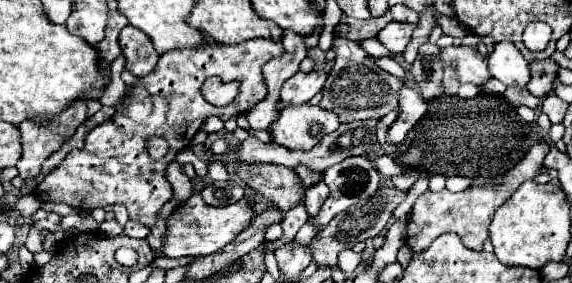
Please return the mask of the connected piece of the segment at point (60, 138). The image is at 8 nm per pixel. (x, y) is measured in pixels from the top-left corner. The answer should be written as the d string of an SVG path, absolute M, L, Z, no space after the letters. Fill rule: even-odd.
M76 101L76 105L68 105L60 117L48 121L48 125L40 125L40 121L22 121L18 125L22 133L22 157L16 163L20 177L30 179L40 175L42 161L48 159L54 151L62 147L66 139L70 139L78 125L86 121L86 103Z

